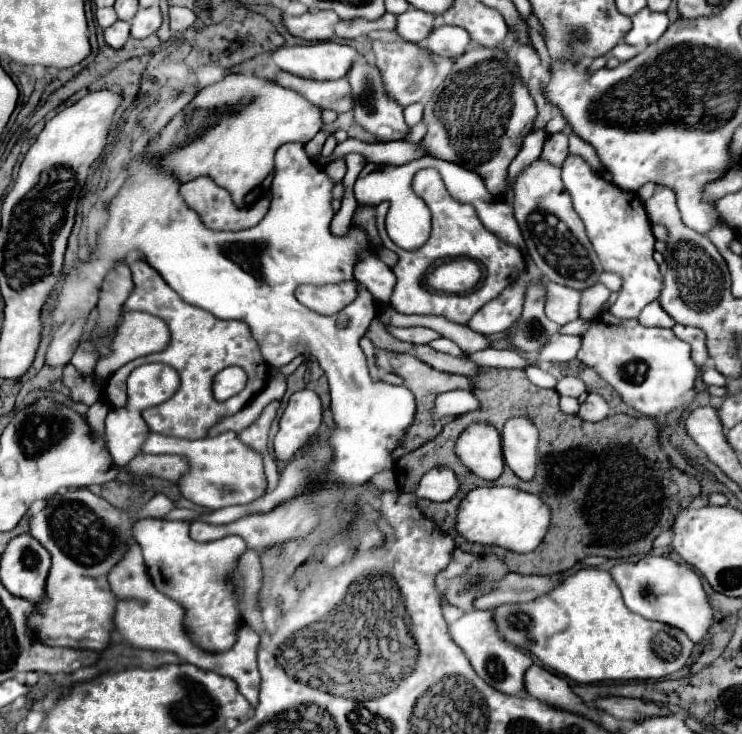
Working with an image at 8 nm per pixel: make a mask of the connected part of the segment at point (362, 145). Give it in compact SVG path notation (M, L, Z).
M348 138L344 142L340 142L330 160L336 160L336 158L342 158L350 152L358 152L362 154L368 162L378 162L378 164L404 164L404 162L410 162L414 158L422 158L424 152L420 152L422 148L418 144L412 144L412 142L376 142L376 144L366 144L366 142L360 142L360 140L354 140L354 138Z

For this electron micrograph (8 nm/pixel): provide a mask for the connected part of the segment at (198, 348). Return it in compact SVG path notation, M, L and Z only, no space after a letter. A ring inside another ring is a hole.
M142 260L132 262L132 272L134 272L136 288L130 294L130 298L124 302L122 314L132 312L132 310L140 310L140 312L148 312L152 316L162 318L172 332L172 340L164 352L150 354L150 356L144 356L144 358L138 358L138 360L124 364L118 372L114 372L108 378L102 396L112 408L126 406L126 378L136 366L146 364L146 362L170 364L172 368L176 368L180 372L180 390L164 404L154 406L154 408L146 408L142 412L142 418L146 420L150 430L156 430L164 436L176 436L176 438L188 438L188 440L206 438L208 430L222 416L236 414L264 389L269 380L269 366L260 354L258 342L252 338L250 328L244 322L220 320L206 310L200 310L196 306L186 304L162 280L162 276L158 276L158 272L152 270L150 266L146 266L146 262L142 262ZM226 366L240 366L246 372L248 382L246 382L246 388L242 392L238 392L236 396L228 398L226 402L216 402L212 396L212 378L220 370L224 370Z

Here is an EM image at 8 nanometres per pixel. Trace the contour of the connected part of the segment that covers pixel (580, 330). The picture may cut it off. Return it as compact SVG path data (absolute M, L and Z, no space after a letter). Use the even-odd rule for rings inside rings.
M578 318L577 320L564 325L560 329L560 332L568 335L582 336L588 330L590 323L591 320Z

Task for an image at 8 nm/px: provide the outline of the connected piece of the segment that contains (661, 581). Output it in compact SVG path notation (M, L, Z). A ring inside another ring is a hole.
M644 556L634 564L616 564L614 568L610 568L610 574L622 590L624 604L634 614L640 614L646 620L656 620L680 628L694 644L702 642L708 636L714 624L712 606L702 586L702 578L688 564L660 556Z

